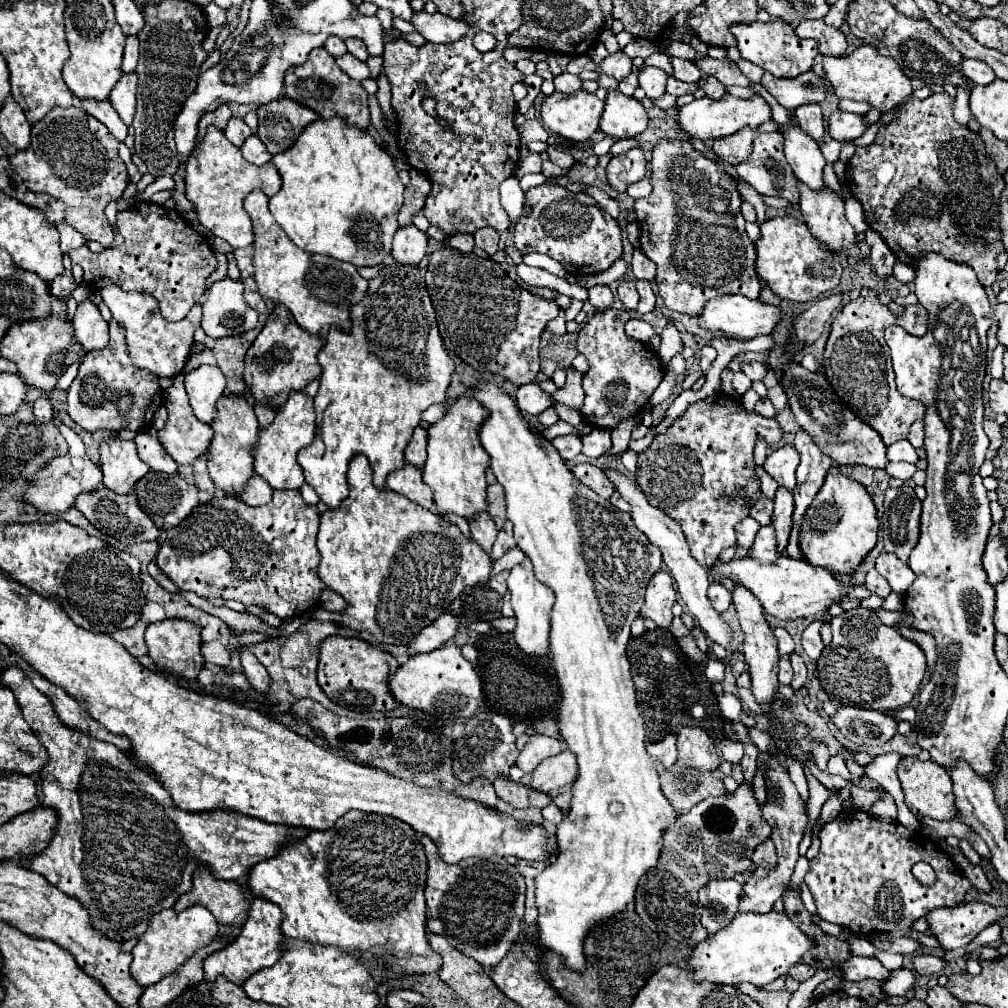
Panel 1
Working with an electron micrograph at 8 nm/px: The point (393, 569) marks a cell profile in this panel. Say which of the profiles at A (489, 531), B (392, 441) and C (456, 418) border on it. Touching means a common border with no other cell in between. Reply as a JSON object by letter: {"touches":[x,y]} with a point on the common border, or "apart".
{"A":{"touches":[480,546]},"B":{"touches":[347,480]},"C":{"touches":[440,514]}}

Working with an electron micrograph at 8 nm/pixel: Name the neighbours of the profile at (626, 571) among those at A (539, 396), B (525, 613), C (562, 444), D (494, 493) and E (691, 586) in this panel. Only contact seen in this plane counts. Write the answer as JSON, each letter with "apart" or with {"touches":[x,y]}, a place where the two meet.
{"A":{"touches":[518,405]},"B":{"touches":[553,599]},"C":{"touches":[557,450]},"D":{"touches":[504,498]},"E":{"touches":[646,537]}}

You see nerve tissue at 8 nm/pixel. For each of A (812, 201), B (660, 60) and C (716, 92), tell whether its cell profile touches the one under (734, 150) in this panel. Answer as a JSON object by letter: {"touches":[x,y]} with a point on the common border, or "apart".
{"A":"apart","B":"apart","C":"apart"}

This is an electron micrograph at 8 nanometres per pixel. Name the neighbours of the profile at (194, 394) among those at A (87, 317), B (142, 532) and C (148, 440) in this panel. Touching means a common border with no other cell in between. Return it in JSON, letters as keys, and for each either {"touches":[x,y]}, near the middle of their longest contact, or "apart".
{"A":"apart","B":"apart","C":"apart"}

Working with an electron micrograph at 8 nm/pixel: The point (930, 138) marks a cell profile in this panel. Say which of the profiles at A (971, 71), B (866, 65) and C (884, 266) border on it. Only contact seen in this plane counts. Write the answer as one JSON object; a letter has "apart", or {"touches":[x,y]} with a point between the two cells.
{"A":"apart","B":{"touches":[904,99]},"C":{"touches":[884,242]}}

